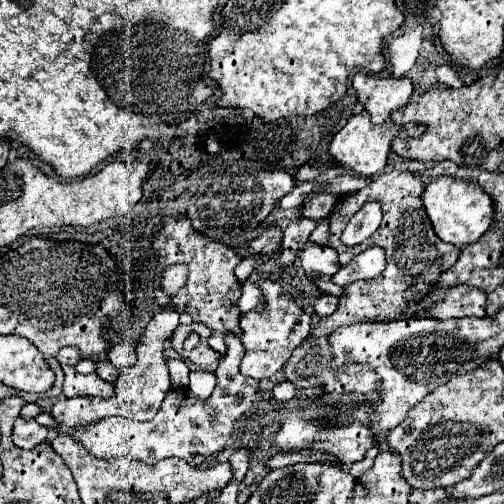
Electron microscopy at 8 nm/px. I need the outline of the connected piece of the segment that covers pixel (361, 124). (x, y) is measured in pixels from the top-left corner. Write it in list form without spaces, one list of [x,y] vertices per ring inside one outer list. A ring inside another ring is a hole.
[[[364,111],[360,115],[354,115],[332,139],[330,143],[330,155],[340,163],[344,165],[346,169],[350,169],[352,173],[356,175],[364,175],[364,177],[372,177],[372,175],[378,175],[386,161],[388,161],[388,155],[390,155],[390,145],[396,137],[400,137],[400,131],[402,127],[388,121],[388,123],[382,123],[382,125],[374,125],[370,121],[370,115]]]

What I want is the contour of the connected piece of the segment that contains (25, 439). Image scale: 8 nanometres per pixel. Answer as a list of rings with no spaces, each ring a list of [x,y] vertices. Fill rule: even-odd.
[[[18,417],[14,421],[14,429],[12,429],[12,443],[18,449],[34,449],[38,443],[42,443],[48,435],[48,429],[40,423],[36,423],[36,419],[28,419],[28,417]]]

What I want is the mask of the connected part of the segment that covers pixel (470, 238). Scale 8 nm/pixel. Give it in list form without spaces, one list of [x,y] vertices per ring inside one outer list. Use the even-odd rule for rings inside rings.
[[[448,175],[432,179],[426,185],[426,189],[422,193],[422,205],[432,221],[436,235],[444,243],[452,243],[452,245],[476,243],[488,231],[488,227],[492,225],[492,219],[494,219],[492,199],[480,185],[472,185],[470,181],[452,179]]]

